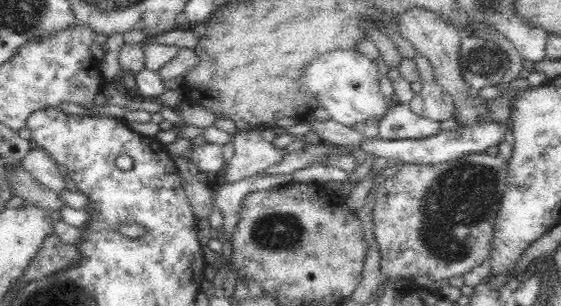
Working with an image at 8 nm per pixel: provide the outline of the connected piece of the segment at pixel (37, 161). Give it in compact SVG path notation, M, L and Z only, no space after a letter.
M34 143L27 156L21 161L21 166L35 179L49 189L61 191L65 188L63 172L52 159L51 154Z

